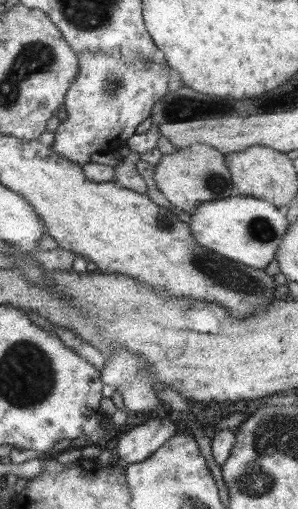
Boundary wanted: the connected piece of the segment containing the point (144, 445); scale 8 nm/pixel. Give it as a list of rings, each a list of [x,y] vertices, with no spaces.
[[[154,415],[146,420],[146,423],[120,434],[116,444],[115,459],[124,466],[145,461],[164,442],[172,438],[174,433],[176,427],[172,421]]]

